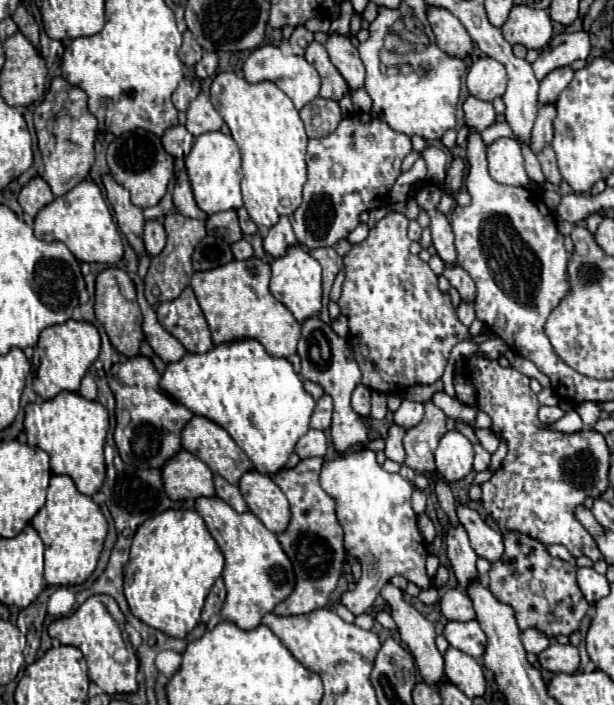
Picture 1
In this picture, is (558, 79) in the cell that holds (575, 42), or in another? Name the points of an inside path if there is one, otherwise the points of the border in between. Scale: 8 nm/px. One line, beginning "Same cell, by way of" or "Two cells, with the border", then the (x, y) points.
Two cells, with the border (540, 81), (544, 80), (545, 76), (547, 76), (549, 72), (571, 65)

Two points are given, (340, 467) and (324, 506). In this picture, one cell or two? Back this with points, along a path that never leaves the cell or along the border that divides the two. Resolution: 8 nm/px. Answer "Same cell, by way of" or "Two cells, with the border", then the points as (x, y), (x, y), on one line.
Two cells, with the border (324, 462), (320, 473), (320, 485), (335, 501), (336, 517), (344, 531), (344, 547), (350, 559)

